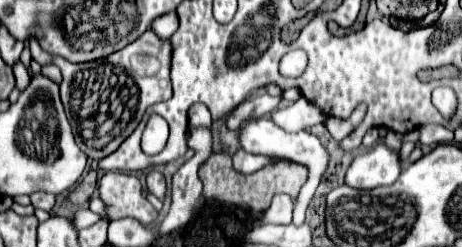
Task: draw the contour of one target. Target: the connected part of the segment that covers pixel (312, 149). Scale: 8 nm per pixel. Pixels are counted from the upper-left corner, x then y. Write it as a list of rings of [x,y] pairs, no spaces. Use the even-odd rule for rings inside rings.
[[[264,116],[264,118],[258,118],[258,120],[246,122],[244,130],[240,130],[240,144],[242,144],[242,148],[244,148],[246,152],[250,152],[250,154],[290,158],[290,160],[294,160],[294,162],[298,162],[298,164],[304,164],[304,166],[308,168],[310,176],[308,176],[306,184],[304,184],[302,190],[300,190],[300,196],[298,196],[296,206],[294,206],[294,220],[292,220],[292,224],[302,224],[302,222],[304,222],[304,212],[306,212],[306,208],[308,208],[308,202],[312,200],[314,190],[318,188],[320,178],[322,178],[322,174],[324,174],[324,170],[326,170],[326,166],[328,166],[328,160],[326,160],[328,154],[326,154],[326,150],[322,148],[320,140],[318,140],[316,136],[304,132],[304,130],[302,130],[302,132],[296,132],[296,134],[290,134],[290,132],[282,130],[278,124],[272,124],[272,118]]]

